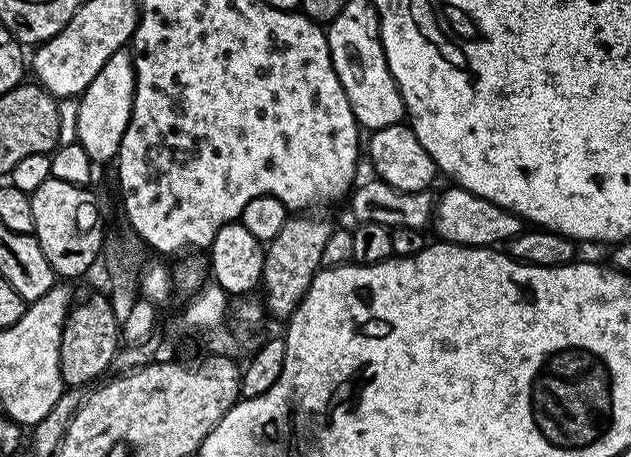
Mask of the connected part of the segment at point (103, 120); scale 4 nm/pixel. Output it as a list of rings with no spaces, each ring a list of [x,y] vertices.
[[[124,48],[113,52],[109,60],[105,60],[105,68],[93,76],[89,88],[78,95],[77,128],[75,138],[89,152],[91,161],[102,164],[118,159],[121,148],[121,136],[125,136],[125,128],[129,128],[129,120],[133,112],[135,99],[135,60],[130,49]]]

